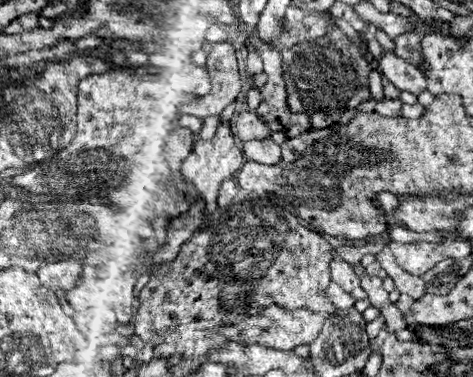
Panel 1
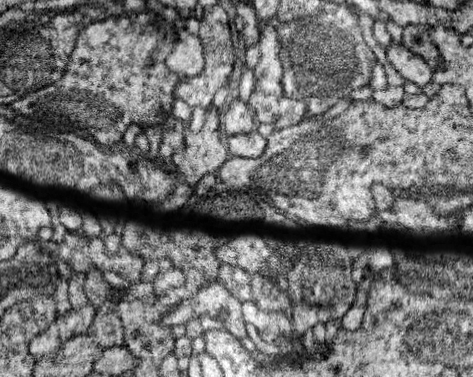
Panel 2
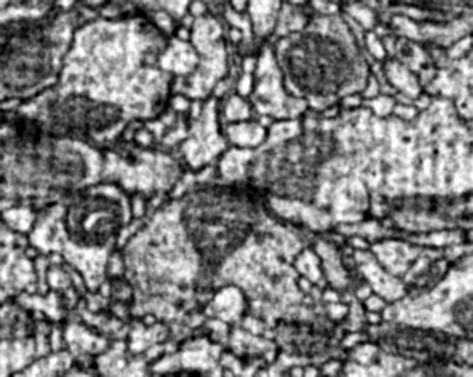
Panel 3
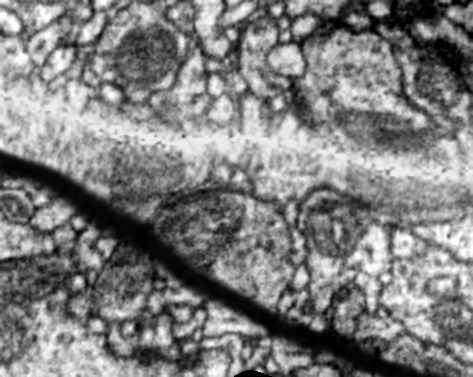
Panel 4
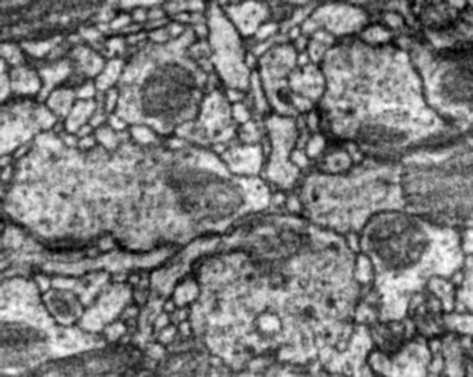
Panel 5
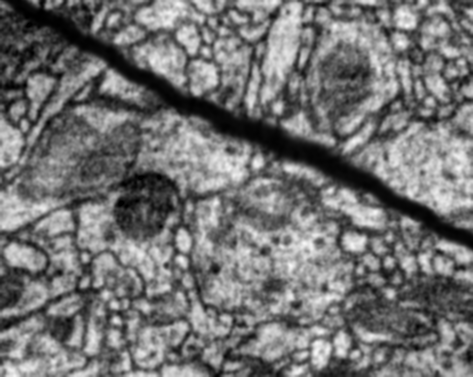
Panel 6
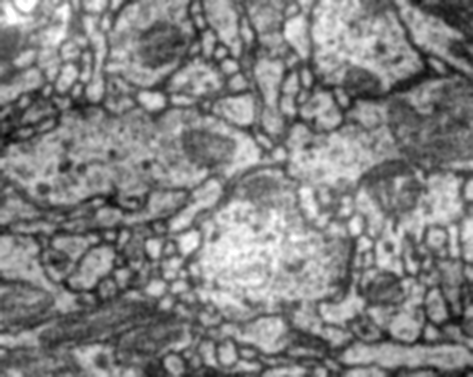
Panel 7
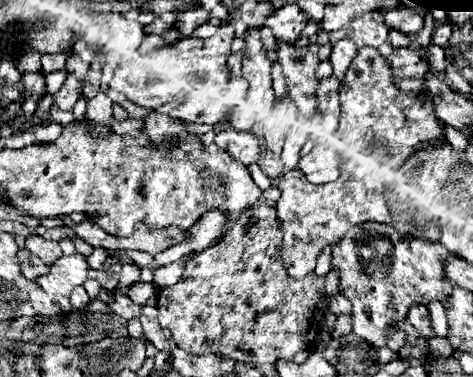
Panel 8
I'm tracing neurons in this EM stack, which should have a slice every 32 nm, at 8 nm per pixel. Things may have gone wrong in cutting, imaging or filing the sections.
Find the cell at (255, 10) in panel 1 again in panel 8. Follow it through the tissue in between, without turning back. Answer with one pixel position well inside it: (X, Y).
(287, 23)

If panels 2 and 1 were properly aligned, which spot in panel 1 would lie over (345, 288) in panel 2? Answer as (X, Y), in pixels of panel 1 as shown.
(363, 348)

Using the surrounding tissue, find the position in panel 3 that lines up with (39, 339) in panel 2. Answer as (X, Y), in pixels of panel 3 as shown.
(21, 374)

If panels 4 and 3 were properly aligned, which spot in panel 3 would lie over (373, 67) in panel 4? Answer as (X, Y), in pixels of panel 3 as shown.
(91, 56)

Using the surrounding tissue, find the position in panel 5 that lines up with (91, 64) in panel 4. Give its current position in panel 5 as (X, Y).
(114, 108)

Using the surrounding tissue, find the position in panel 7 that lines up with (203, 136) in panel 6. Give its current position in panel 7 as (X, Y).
(331, 133)

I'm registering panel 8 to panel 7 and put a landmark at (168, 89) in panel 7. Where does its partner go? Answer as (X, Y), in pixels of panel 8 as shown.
(176, 111)

